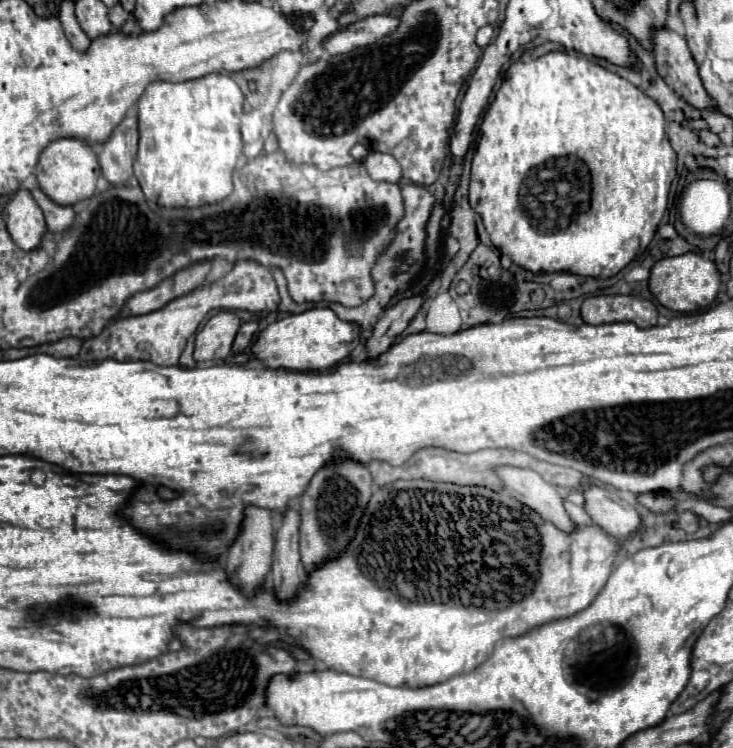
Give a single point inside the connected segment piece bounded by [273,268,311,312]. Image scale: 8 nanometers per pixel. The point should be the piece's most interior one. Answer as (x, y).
(287, 305)

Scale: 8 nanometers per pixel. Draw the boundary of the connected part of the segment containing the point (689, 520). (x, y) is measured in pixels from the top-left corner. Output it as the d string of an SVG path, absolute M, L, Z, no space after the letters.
M683 512L683 514L679 514L679 518L677 518L677 528L685 530L687 534L695 534L697 528L699 528L697 516L695 516L693 512Z

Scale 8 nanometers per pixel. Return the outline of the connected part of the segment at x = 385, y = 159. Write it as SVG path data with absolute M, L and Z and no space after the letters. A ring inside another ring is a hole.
M369 152L367 158L363 160L369 176L373 180L383 180L383 182L399 182L401 180L401 166L391 154L383 152Z

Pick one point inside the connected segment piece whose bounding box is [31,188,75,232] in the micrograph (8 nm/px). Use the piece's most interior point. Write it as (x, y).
(58, 217)

